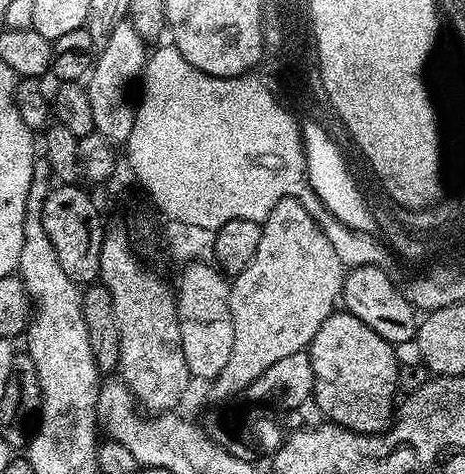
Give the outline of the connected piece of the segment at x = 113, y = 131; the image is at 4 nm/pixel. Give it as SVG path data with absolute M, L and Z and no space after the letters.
M129 20L122 22L108 36L108 40L97 51L94 64L85 79L88 104L92 104L92 118L97 134L107 139L111 144L125 144L134 127L135 103L130 102L130 81L141 75L148 57L147 39L136 32Z

